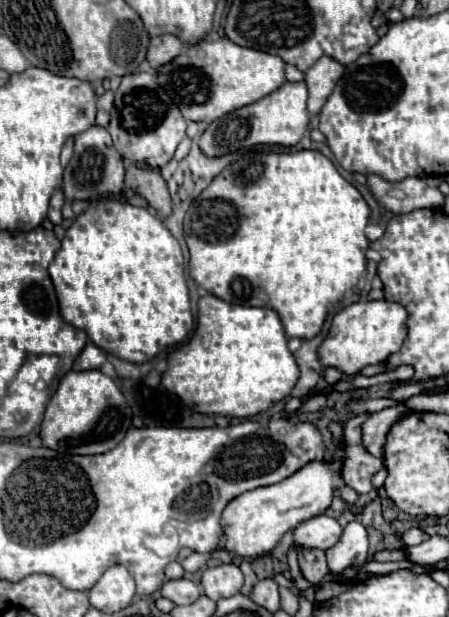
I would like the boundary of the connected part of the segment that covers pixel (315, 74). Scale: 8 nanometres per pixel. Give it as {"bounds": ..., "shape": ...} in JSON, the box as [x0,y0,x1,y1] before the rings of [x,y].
{"bounds":[306,55,344,113],"shape":[[[322,55],[308,71],[306,71],[306,85],[308,85],[308,111],[318,113],[326,99],[330,97],[332,89],[336,87],[338,79],[344,73],[344,65],[336,59]]]}

